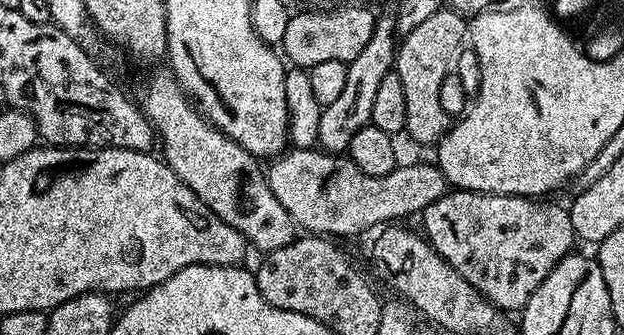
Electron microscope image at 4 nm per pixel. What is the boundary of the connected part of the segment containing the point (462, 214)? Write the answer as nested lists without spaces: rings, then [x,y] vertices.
[[[453,189],[422,212],[424,218],[423,237],[440,253],[488,302],[497,310],[523,311],[534,296],[538,284],[550,276],[550,272],[567,254],[573,253],[578,239],[570,224],[570,216],[562,205],[555,206],[552,200],[537,200],[535,197],[521,198],[519,194],[479,194],[473,190]]]

